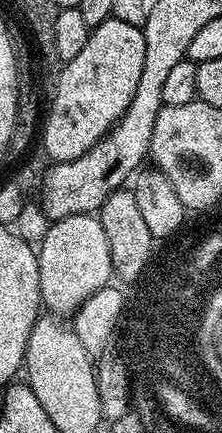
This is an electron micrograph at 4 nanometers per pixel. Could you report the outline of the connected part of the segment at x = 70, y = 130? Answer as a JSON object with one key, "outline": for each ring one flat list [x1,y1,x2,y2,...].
{"outline":[[110,17,92,29,85,48,62,67,51,98,51,111,46,111,41,126,43,150,52,163,68,162,89,152,110,132,125,108,129,108,144,65,145,36,140,27]]}

